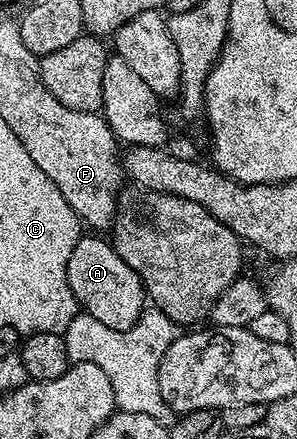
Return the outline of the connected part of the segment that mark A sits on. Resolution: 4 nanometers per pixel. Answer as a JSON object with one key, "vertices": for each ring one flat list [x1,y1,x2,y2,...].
{"vertices":[[80,235,77,246,73,246,73,254,69,254,69,290,73,290,75,301,86,315,97,318,97,322,109,326,109,330,129,330,145,311,143,283,106,239,98,240,95,236,98,235]]}

